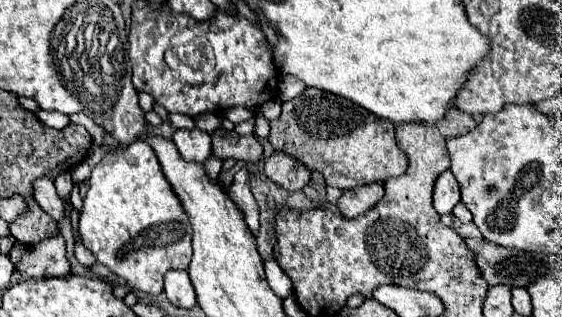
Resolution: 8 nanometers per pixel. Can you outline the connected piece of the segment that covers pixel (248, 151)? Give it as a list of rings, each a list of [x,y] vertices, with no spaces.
[[[217,128],[213,134],[213,156],[219,160],[241,160],[241,162],[259,162],[263,158],[263,146],[255,136],[237,136],[225,128]]]

